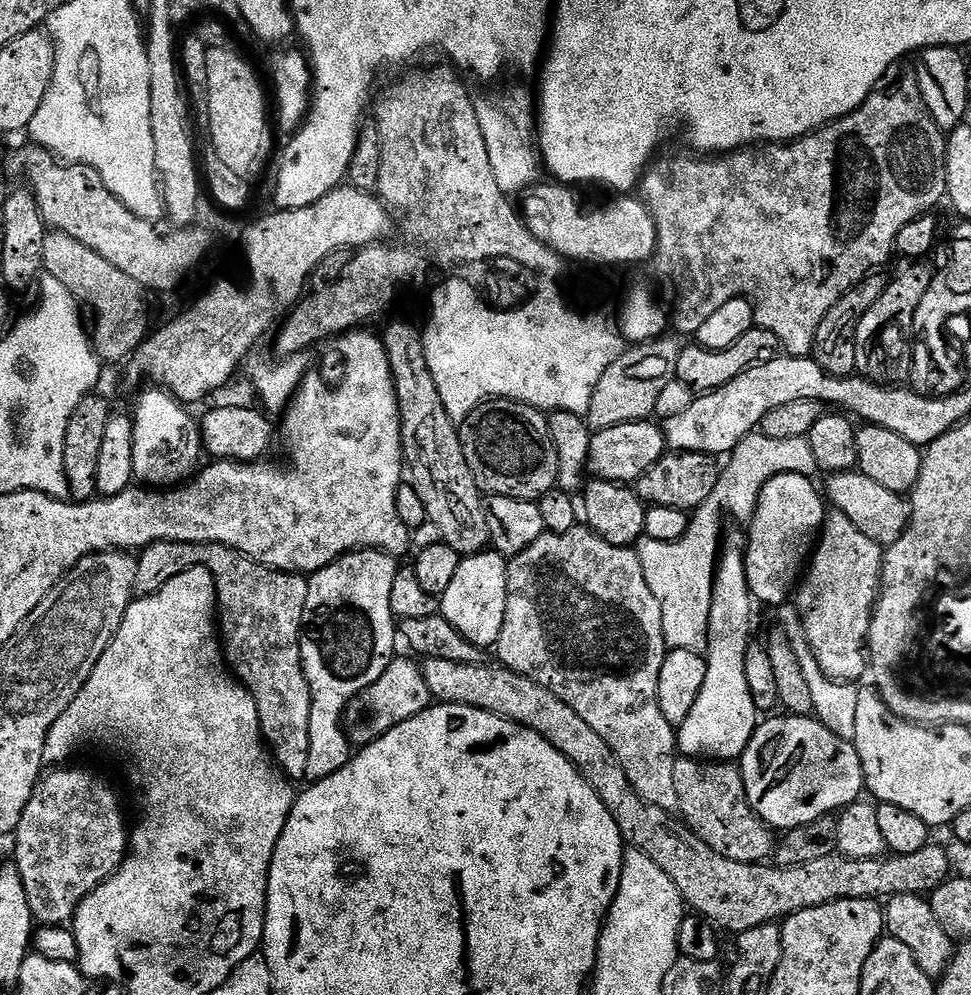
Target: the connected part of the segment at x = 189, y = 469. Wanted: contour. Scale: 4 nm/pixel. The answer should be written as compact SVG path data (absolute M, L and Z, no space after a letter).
M167 390L144 392L134 411L134 477L141 485L168 490L185 483L201 467L202 441L197 421L188 417L189 409Z

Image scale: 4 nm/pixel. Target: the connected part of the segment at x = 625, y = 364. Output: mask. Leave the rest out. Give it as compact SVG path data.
M668 339L649 340L646 344L629 347L612 363L610 370L602 374L598 386L594 386L594 398L590 398L590 410L586 413L588 426L593 432L635 420L647 420L655 413L662 390L676 379L678 370L682 344Z

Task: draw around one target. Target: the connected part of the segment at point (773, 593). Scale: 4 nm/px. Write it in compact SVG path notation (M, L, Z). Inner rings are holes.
M778 474L762 486L758 506L746 528L746 582L750 582L753 601L761 605L780 604L791 592L793 595L819 541L826 500L812 483L810 476Z

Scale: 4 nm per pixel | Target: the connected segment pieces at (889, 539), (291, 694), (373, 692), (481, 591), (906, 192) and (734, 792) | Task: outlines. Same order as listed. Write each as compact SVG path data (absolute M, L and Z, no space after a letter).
M859 470L837 472L829 475L827 480L826 496L831 507L850 518L850 522L854 522L854 526L862 530L866 538L881 546L899 542L904 527L907 529L910 524L910 504L901 493L886 490L886 486L878 486L874 478L866 478Z
M158 542L139 553L135 595L154 594L170 578L191 568L205 568L214 578L222 651L232 675L248 689L258 706L260 730L271 759L289 780L303 781L310 762L312 705L300 653L308 580L298 572L279 572L255 564L249 556L221 544Z
M403 654L397 655L388 663L378 682L362 690L362 694L358 694L348 703L344 712L344 732L348 735L349 744L372 744L394 726L422 714L430 707L433 703L432 691L430 686L426 686L424 669L415 659L412 660L407 660Z
M485 550L473 556L463 557L454 574L454 582L450 582L446 594L439 597L438 612L472 644L488 650L498 642L498 634L502 634L502 622L506 618L506 598L508 597L508 560L495 550Z
M897 67L887 78L877 84L871 94L866 98L866 102L862 102L862 106L858 110L854 110L849 116L843 116L840 120L834 120L831 124L825 124L824 127L819 128L817 132L812 132L808 136L802 136L798 140L791 142L781 142L778 144L762 144L759 146L749 146L727 154L717 155L715 158L697 158L692 156L676 156L673 160L660 160L656 158L651 161L650 167L645 171L642 177L642 199L648 205L648 212L654 218L656 223L656 255L654 257L654 264L660 267L662 275L668 279L668 284L672 287L672 308L670 307L670 324L673 329L677 328L680 332L688 332L694 334L698 330L698 326L702 326L702 322L706 322L706 318L710 318L710 314L714 314L720 309L721 306L726 306L726 302L730 302L734 298L743 296L745 300L752 303L752 308L756 311L755 327L765 328L770 330L770 334L774 334L780 339L781 349L790 356L812 356L812 347L816 341L818 334L818 326L822 326L822 318L826 318L826 314L830 314L830 310L836 303L843 298L847 292L851 292L861 280L869 275L868 271L871 268L880 268L887 262L891 256L894 256L894 249L896 247L896 239L902 233L904 226L909 226L920 216L927 216L933 211L932 207L939 202L940 199L944 200L948 195L947 190L947 139L945 129L936 125L934 118L930 114L930 110L926 106L926 102L922 98L922 86L920 79L916 77L915 67L909 68Z
M677 759L674 786L678 789L678 812L683 823L691 828L695 836L702 838L710 850L722 854L722 858L747 864L767 861L773 855L773 829L763 824L748 805L744 779L735 763Z

